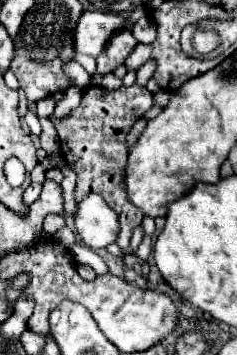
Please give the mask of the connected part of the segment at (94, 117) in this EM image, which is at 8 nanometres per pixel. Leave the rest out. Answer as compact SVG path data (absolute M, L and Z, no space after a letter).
M141 85L131 87L119 87L115 91L107 91L103 87L89 87L83 93L81 105L73 109L67 117L53 121L59 133L61 153L67 161L67 165L77 173L77 189L75 197L81 199L83 195L95 191L103 195L107 205L117 213L119 217L119 239L115 243L121 247L123 255L131 255L129 239L133 229L141 223L143 211L135 207L127 195L125 189L125 167L127 167L127 145L125 137L133 123L143 117L145 111L153 107L153 95Z

